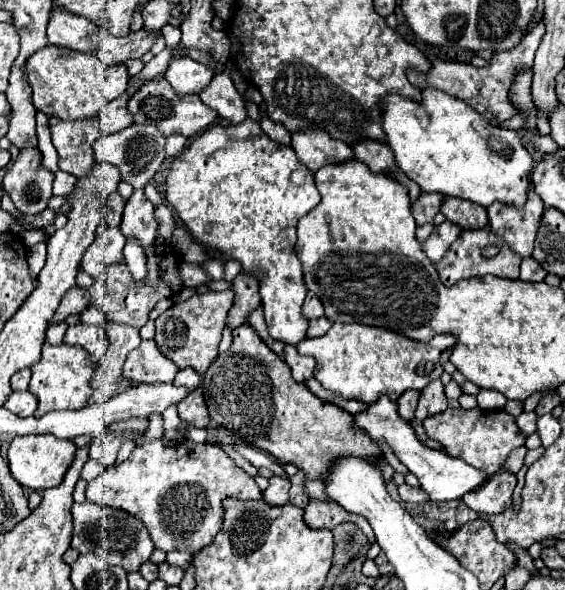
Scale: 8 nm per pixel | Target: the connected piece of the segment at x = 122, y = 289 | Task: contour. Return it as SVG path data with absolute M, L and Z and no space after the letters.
M149 245L145 247L145 255L147 255L147 277L143 281L135 281L133 275L129 273L125 261L119 261L115 265L109 265L91 285L91 289L81 289L81 287L71 287L61 303L59 309L55 311L55 315L51 317L49 323L63 323L69 315L81 315L89 305L95 305L103 311L105 319L113 321L113 323L121 323L121 325L131 325L141 329L147 319L149 319L149 311L153 309L153 305L165 297L173 297L177 291L183 289L183 281L179 275L179 257L173 251L171 245Z

